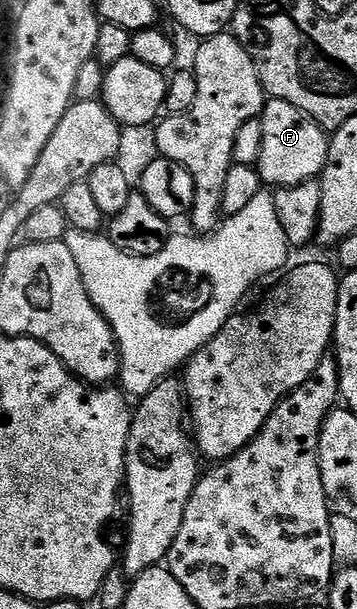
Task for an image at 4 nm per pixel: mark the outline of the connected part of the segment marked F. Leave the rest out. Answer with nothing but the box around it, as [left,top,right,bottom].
[257,100,328,186]

